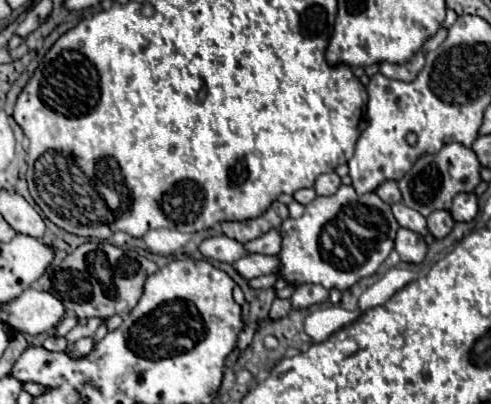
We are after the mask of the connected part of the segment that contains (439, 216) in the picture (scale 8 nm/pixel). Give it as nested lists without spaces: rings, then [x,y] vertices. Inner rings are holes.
[[[435,210],[429,218],[427,218],[427,226],[429,226],[429,232],[433,234],[435,240],[441,240],[445,238],[451,228],[453,228],[455,220],[451,218],[451,214],[447,210]]]

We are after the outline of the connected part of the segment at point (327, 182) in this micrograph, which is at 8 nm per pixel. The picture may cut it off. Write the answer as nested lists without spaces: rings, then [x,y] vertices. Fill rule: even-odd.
[[[331,172],[331,174],[321,174],[315,180],[315,186],[313,188],[315,188],[317,196],[331,196],[331,194],[337,192],[339,184],[341,184],[341,178],[335,172]]]

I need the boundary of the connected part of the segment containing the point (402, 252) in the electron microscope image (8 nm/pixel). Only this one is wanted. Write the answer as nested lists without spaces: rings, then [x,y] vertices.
[[[399,228],[397,238],[395,238],[395,250],[397,250],[397,254],[401,256],[403,262],[421,264],[423,258],[425,258],[427,246],[425,246],[425,240],[419,234],[415,234],[407,228]]]

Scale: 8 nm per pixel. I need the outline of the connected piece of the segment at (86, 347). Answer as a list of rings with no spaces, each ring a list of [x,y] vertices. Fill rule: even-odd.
[[[93,336],[91,338],[81,338],[75,344],[69,344],[65,352],[69,356],[73,356],[73,358],[81,358],[81,356],[87,356],[93,350],[93,344],[95,344],[95,338]]]

